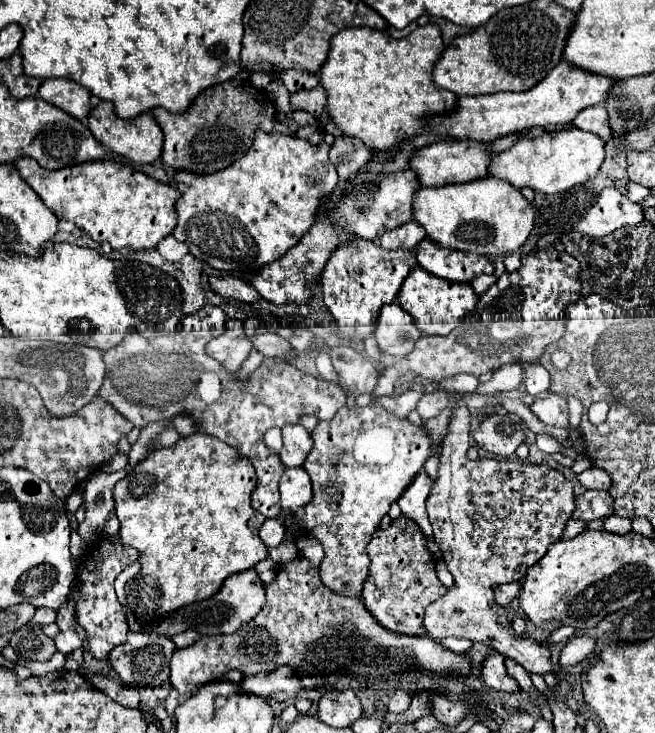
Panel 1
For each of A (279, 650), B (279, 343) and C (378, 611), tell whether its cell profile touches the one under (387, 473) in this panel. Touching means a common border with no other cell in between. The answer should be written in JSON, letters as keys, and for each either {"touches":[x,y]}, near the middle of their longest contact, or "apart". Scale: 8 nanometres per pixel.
{"A":{"touches":[332,589]},"B":"apart","C":{"touches":[369,562]}}

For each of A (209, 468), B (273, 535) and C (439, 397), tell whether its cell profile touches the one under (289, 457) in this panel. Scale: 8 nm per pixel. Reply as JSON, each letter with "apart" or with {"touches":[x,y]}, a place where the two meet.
{"A":"apart","B":"apart","C":"apart"}

